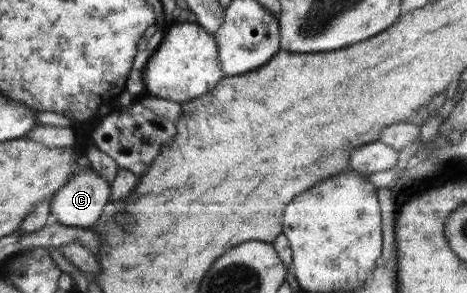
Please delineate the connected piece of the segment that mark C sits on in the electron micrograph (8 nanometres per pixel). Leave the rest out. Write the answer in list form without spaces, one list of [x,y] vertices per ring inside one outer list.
[[[93,169],[77,170],[50,201],[52,221],[66,226],[94,228],[105,205],[111,203],[111,186]]]

